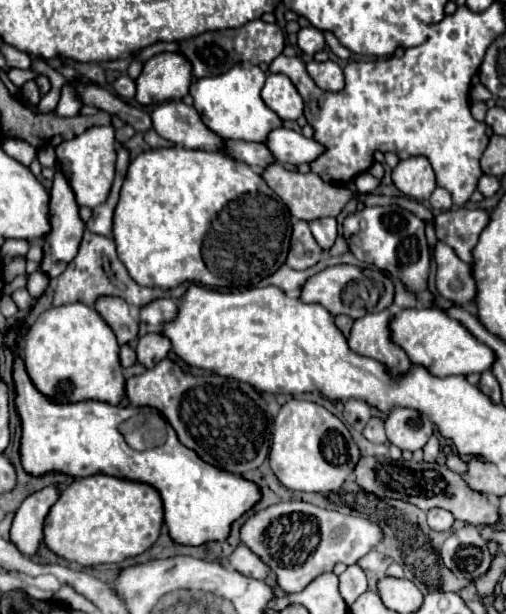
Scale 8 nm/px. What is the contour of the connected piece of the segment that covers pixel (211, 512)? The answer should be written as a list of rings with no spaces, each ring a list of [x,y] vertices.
[[[24,322],[12,326],[4,334],[4,346],[10,348],[14,354],[14,406],[22,424],[20,462],[28,474],[58,472],[78,478],[102,472],[126,480],[152,484],[164,500],[164,520],[168,524],[172,540],[188,546],[224,540],[230,532],[230,524],[260,500],[260,490],[252,482],[206,464],[190,448],[178,442],[176,432],[170,426],[168,440],[162,446],[142,452],[130,448],[118,432],[118,426],[132,414],[138,414],[138,408],[110,406],[98,400],[58,404],[46,398],[46,394],[42,394],[28,378],[24,360],[16,352],[26,330],[28,328]]]

